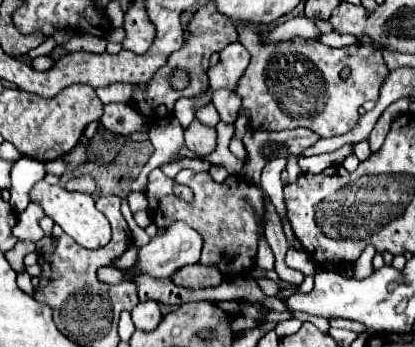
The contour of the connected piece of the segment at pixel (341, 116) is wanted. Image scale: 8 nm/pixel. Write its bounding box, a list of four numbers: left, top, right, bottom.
[236,26,388,138]

